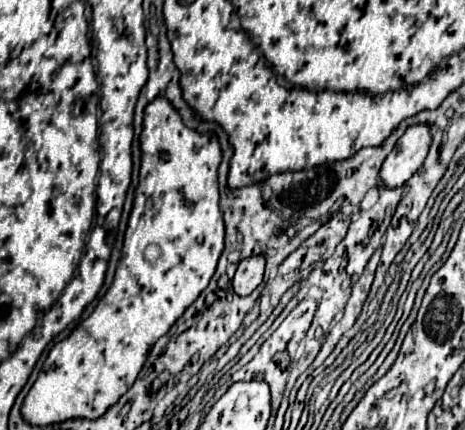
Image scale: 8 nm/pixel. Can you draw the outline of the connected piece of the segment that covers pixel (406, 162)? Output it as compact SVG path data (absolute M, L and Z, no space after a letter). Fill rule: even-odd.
M413 125L405 131L405 135L397 141L393 153L387 155L379 179L383 187L397 189L405 185L423 165L423 159L427 157L431 143L429 125Z

